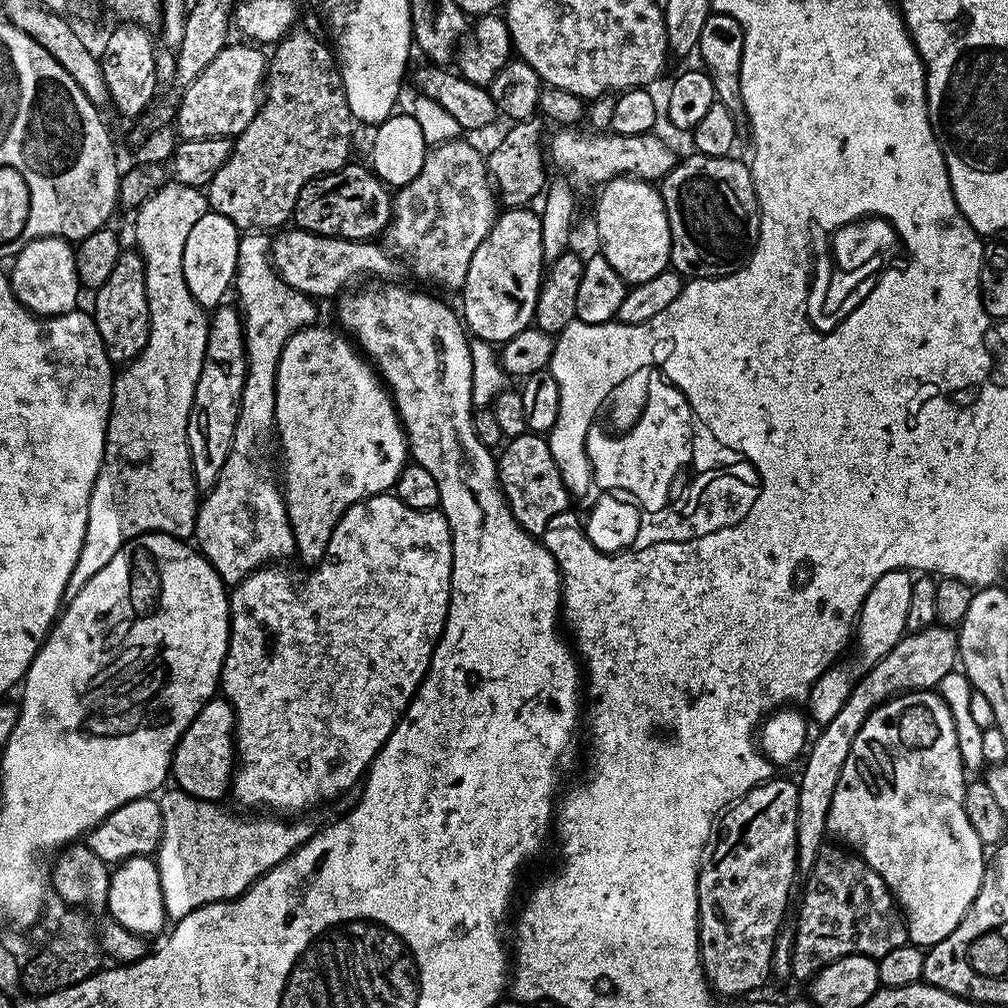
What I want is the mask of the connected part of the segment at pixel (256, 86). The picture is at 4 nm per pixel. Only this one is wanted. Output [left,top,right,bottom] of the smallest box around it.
[174,42,266,140]

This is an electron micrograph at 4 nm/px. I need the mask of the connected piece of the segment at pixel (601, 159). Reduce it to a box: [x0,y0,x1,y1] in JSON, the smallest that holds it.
[550,126,678,186]

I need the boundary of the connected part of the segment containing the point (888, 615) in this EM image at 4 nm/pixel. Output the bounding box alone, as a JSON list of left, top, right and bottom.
[806,569,914,727]

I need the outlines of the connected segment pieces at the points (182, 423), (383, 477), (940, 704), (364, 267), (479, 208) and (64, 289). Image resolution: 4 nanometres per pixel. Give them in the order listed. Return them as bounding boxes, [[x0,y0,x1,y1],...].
[[65,182,209,601],[274,326,410,566],[828,690,986,946],[270,226,393,297],[382,138,498,290],[10,236,82,318]]

